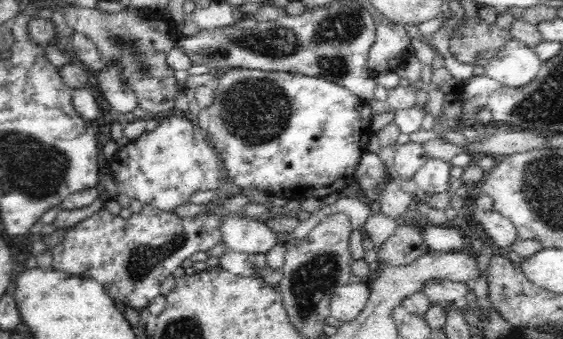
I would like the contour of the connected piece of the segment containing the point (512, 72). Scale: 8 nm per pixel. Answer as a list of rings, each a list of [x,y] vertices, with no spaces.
[[[512,40],[500,48],[492,62],[488,62],[486,76],[494,78],[500,86],[524,88],[536,78],[542,64],[544,62],[536,54],[536,50],[528,48],[520,40]]]

